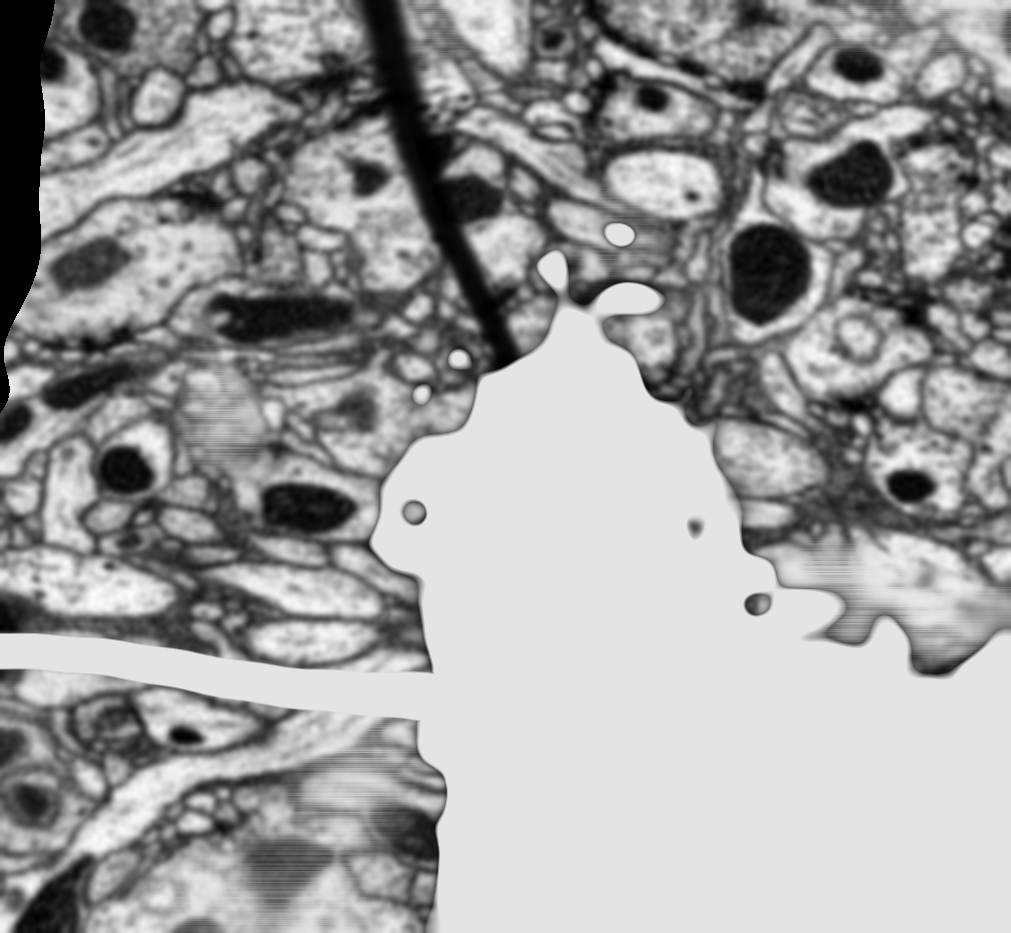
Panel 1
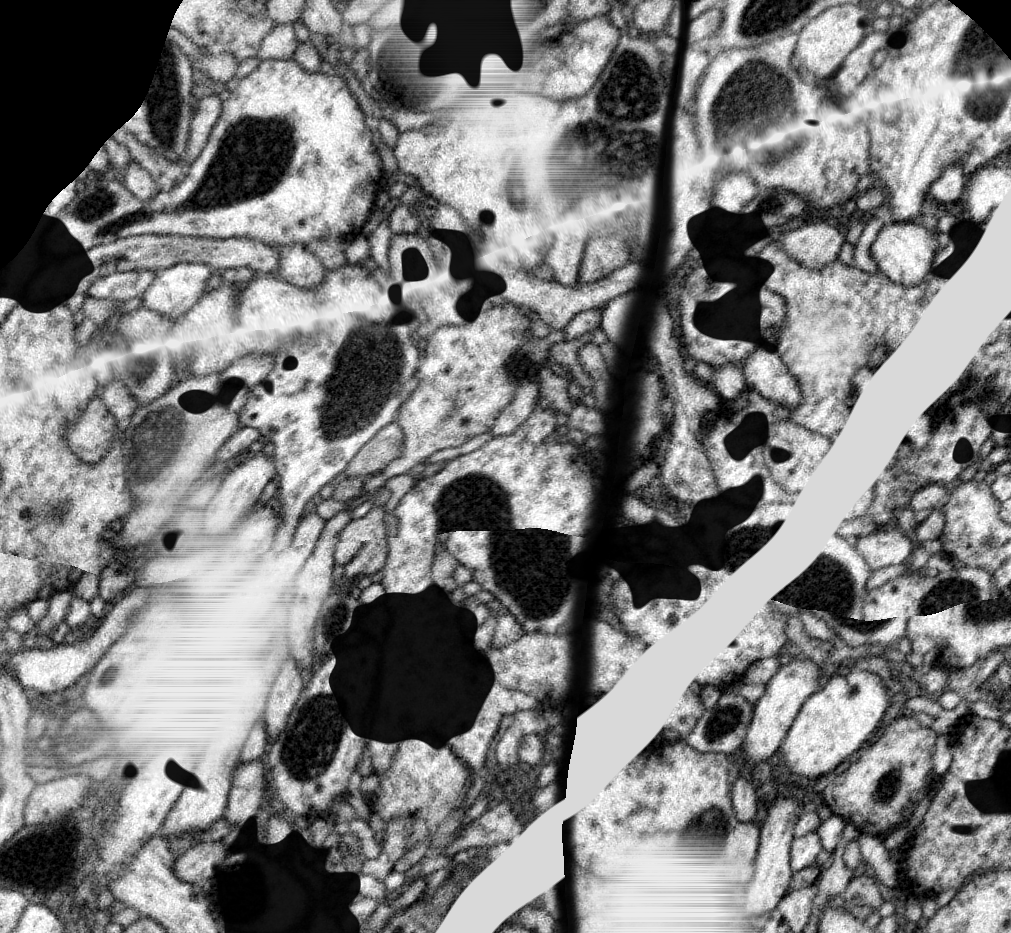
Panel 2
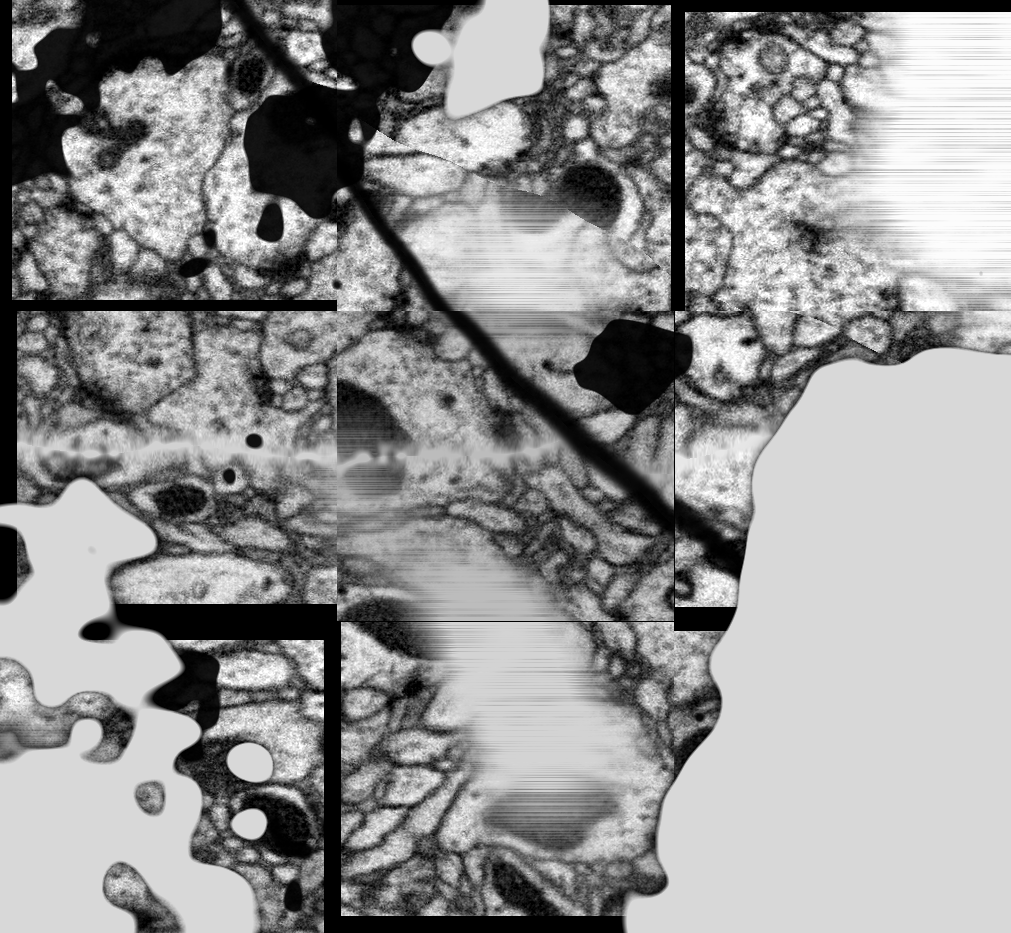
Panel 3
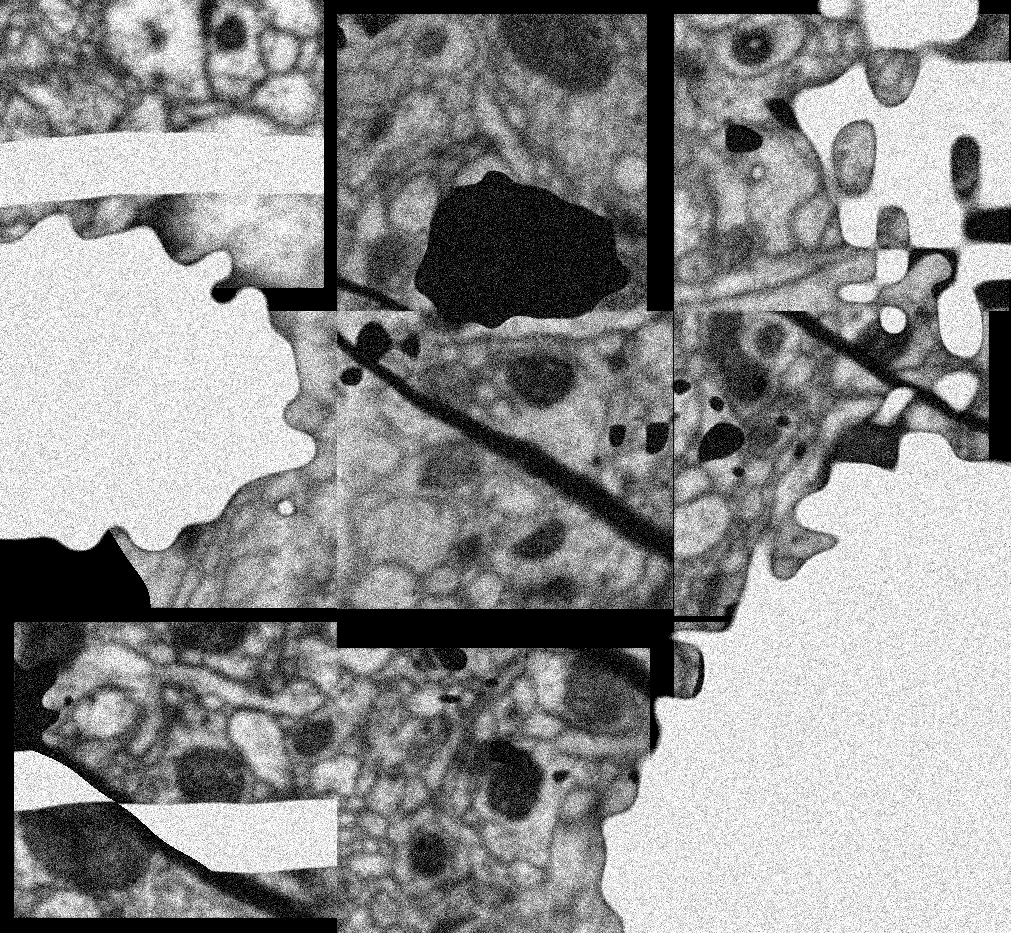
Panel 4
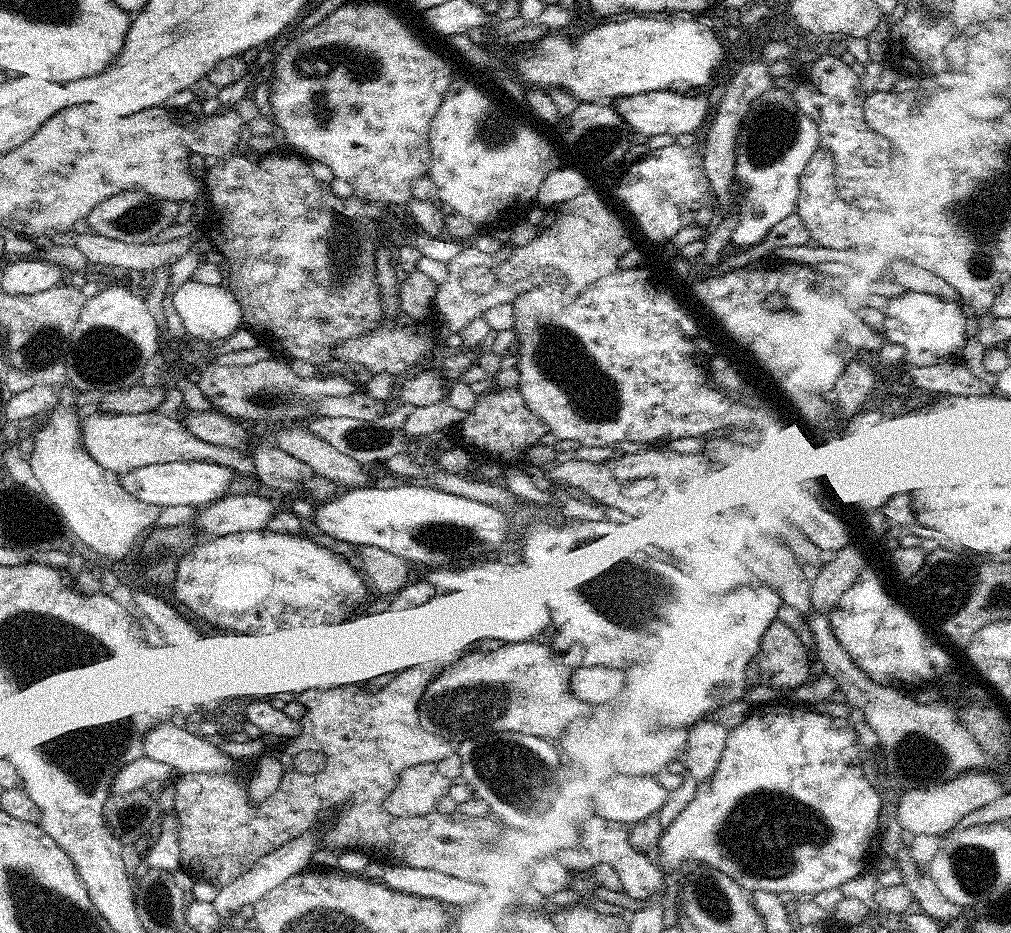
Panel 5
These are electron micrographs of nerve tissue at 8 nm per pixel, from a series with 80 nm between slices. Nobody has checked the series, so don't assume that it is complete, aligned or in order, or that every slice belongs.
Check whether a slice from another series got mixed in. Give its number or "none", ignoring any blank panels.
4

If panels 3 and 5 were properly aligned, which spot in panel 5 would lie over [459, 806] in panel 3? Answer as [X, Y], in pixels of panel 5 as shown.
[670, 830]

